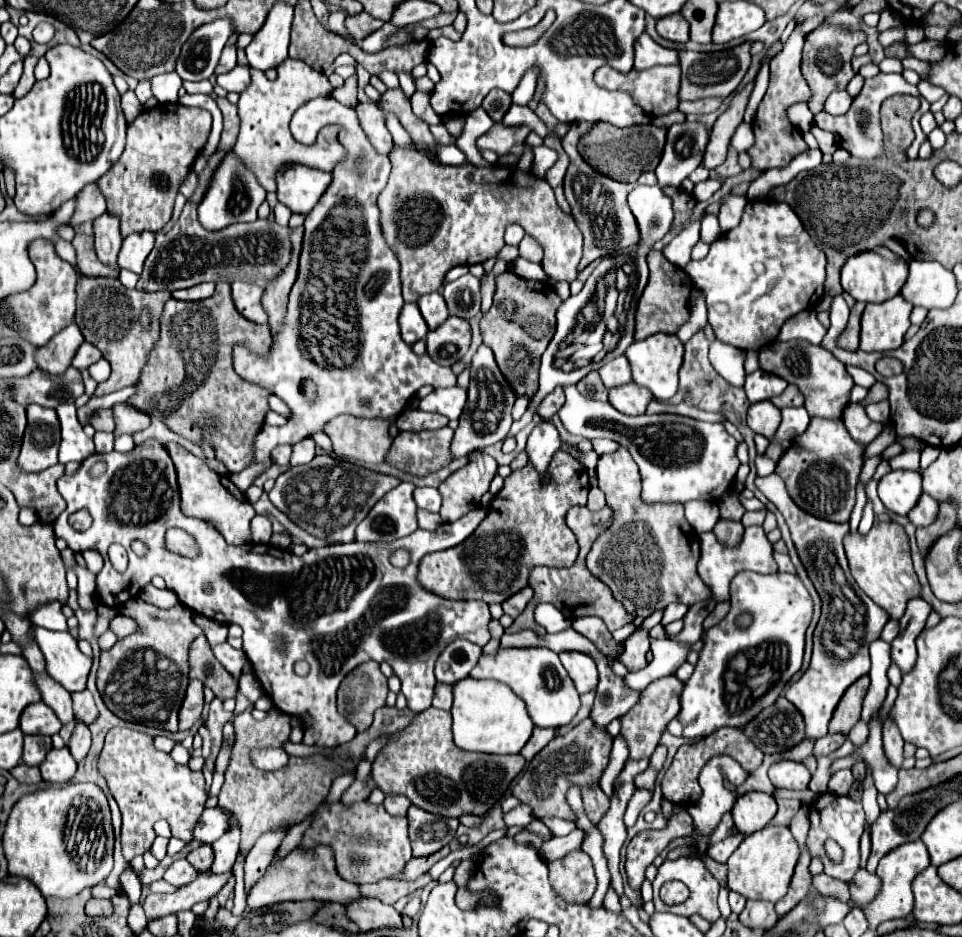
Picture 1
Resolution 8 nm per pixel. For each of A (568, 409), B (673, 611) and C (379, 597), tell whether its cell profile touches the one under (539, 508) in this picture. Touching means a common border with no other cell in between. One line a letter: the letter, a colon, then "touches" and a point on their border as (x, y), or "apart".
A: apart
B: apart
C: touches (450, 547)

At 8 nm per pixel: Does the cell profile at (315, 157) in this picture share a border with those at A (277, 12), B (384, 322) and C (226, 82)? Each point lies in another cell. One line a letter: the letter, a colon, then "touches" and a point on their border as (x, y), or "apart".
A: touches (257, 69)
B: touches (320, 129)
C: touches (249, 81)

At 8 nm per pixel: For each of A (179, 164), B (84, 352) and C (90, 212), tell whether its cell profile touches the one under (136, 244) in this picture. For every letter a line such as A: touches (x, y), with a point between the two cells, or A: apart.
A: touches (140, 232)
B: apart
C: apart

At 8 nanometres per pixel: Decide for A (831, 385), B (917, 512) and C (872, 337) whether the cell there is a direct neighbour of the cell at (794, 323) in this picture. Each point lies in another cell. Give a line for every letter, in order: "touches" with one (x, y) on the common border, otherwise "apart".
A: touches (798, 339)
B: apart
C: apart

